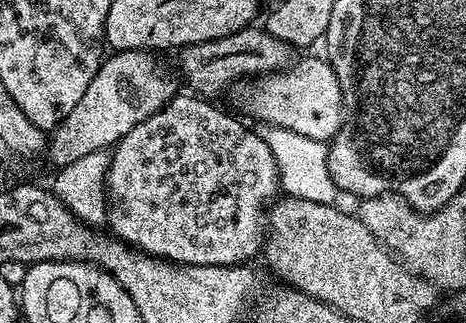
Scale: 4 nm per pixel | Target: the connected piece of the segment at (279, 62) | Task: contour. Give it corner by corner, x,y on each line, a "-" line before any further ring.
251,25
245,30
235,32
231,36
223,36
219,40
184,47
179,57
181,57
181,74
189,85
186,87
198,96
213,96
209,94
221,94
242,80
284,70
291,62
289,54
291,47
288,44
275,40
264,28

